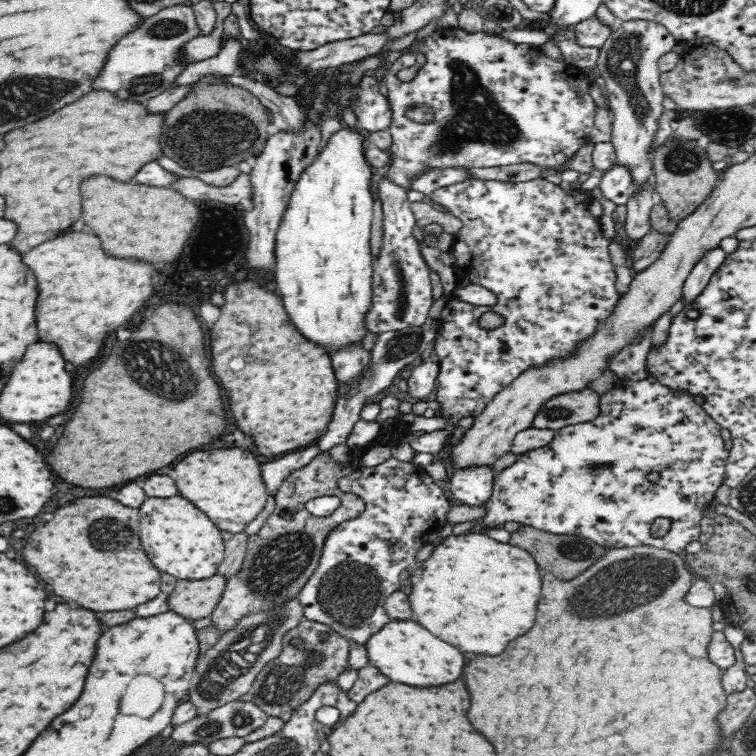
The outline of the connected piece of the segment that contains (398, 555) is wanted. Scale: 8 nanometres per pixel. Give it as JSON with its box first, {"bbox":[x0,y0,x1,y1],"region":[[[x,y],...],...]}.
{"bbox":[297,457,450,645],"region":[[[394,457],[381,462],[376,467],[364,467],[363,470],[360,469],[359,471],[354,471],[352,474],[349,474],[347,477],[342,477],[338,481],[338,486],[342,492],[352,492],[365,501],[365,511],[358,518],[344,521],[328,533],[318,566],[316,567],[316,570],[314,570],[314,574],[308,578],[308,582],[306,582],[306,584],[300,589],[300,592],[297,595],[300,604],[304,607],[303,616],[306,619],[314,620],[314,622],[322,622],[322,624],[328,624],[332,630],[339,632],[350,641],[363,645],[366,644],[368,638],[370,638],[370,636],[372,636],[378,628],[384,626],[384,624],[388,622],[388,619],[390,618],[388,618],[386,609],[384,608],[384,601],[393,592],[400,590],[400,574],[402,574],[408,566],[410,566],[410,570],[417,568],[418,561],[416,560],[416,554],[418,554],[420,548],[428,543],[428,538],[430,538],[430,534],[432,534],[432,532],[439,531],[440,528],[448,522],[446,514],[448,514],[450,507],[449,502],[447,501],[447,495],[434,483],[434,481],[435,480],[430,477],[426,471],[424,471],[424,467],[422,465],[415,465],[413,462],[408,463],[398,461],[398,459]]]}

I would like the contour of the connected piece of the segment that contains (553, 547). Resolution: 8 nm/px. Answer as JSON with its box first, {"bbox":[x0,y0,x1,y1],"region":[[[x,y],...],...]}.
{"bbox":[510,525,608,580],"region":[[[520,525],[518,530],[511,534],[510,540],[514,540],[514,546],[524,546],[524,550],[528,550],[536,558],[538,566],[552,572],[558,580],[576,578],[578,574],[582,574],[595,562],[598,562],[598,559],[602,558],[608,550],[605,546],[600,546],[579,534],[555,535],[526,525]]]}

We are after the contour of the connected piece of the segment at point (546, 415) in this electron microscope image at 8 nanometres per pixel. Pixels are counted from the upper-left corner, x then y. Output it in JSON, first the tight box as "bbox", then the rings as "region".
{"bbox":[533,388,600,430],"region":[[[588,388],[560,394],[543,404],[533,420],[533,427],[560,430],[571,424],[590,422],[600,414],[600,395]]]}

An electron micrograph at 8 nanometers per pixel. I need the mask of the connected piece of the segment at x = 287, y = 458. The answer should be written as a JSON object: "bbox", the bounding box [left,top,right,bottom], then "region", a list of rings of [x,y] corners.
{"bbox":[261,443,319,495],"region":[[[315,443],[302,449],[283,454],[283,457],[279,459],[262,464],[261,475],[263,476],[267,493],[275,495],[276,490],[280,488],[280,484],[284,482],[284,478],[292,470],[306,466],[319,452],[319,446]]]}

